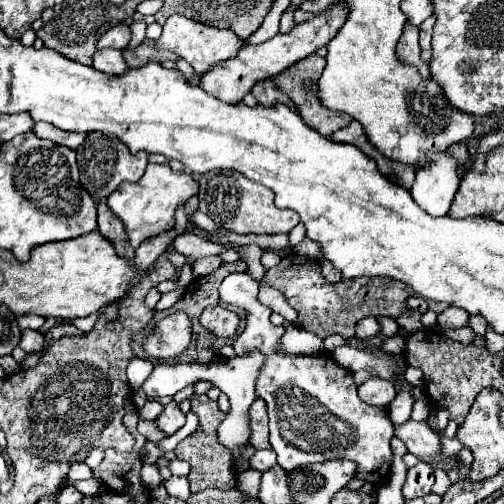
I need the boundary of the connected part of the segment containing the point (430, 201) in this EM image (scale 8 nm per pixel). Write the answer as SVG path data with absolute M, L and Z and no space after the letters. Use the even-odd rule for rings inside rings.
M450 152L428 154L428 164L416 172L410 194L414 202L430 216L446 216L458 184L460 176L456 172L456 160Z

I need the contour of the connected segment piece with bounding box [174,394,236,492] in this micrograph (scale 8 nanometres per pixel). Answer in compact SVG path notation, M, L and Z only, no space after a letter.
M194 394L190 396L190 404L192 404L192 410L198 414L198 428L194 434L190 434L188 438L184 438L174 454L176 458L180 460L186 460L190 464L190 474L188 474L188 482L190 482L190 490L192 492L200 492L200 490L206 490L206 488L218 488L218 490L230 490L236 486L236 476L234 476L234 470L232 470L232 456L230 452L218 444L218 438L216 438L216 428L220 424L220 420L224 420L224 412L220 412L218 404L214 400L210 400L206 394Z

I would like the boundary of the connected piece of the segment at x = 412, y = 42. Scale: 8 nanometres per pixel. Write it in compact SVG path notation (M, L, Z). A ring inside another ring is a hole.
M406 24L404 26L404 32L398 40L398 58L406 64L414 64L418 68L418 72L422 74L422 78L428 78L430 76L430 66L420 58L420 44L418 44L418 26L412 26L412 24Z

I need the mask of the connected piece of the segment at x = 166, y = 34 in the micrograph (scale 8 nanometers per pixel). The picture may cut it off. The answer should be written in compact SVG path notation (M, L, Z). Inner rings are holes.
M174 14L168 18L168 22L164 24L164 30L162 30L162 36L156 40L156 48L170 50L176 56L184 58L194 68L194 72L198 76L206 74L214 64L220 64L224 60L234 58L244 44L246 42L230 30L220 30L220 28L214 28L208 24L200 24L200 22L194 22L190 18L180 16L180 14Z

